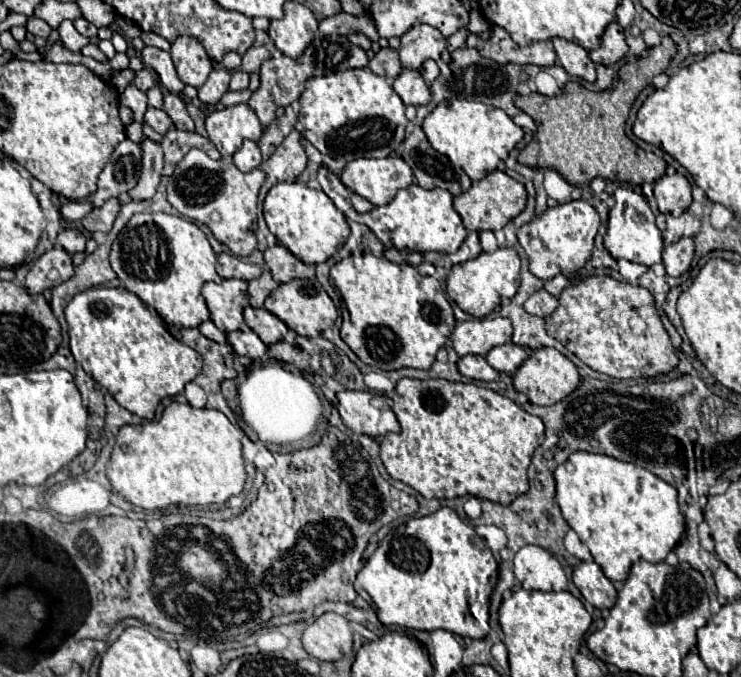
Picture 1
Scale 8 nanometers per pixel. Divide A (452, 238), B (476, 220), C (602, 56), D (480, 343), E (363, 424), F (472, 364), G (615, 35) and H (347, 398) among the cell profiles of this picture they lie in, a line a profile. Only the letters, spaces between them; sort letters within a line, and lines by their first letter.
A
B
C G
D
E H
F

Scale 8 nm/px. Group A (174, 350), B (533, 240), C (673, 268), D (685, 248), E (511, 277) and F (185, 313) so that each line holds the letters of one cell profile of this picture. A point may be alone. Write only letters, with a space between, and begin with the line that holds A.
A
B
C D
E
F

